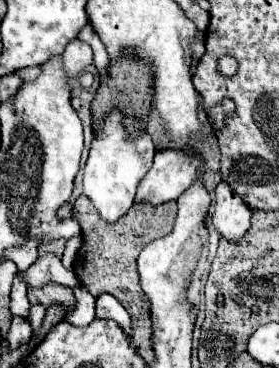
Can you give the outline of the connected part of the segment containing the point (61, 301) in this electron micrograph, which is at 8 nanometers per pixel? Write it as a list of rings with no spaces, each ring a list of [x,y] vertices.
[[[49,283],[43,289],[27,289],[29,301],[31,303],[39,303],[45,309],[51,305],[59,305],[65,307],[65,315],[69,315],[75,309],[75,295],[71,287],[65,285],[57,285],[57,283]]]

